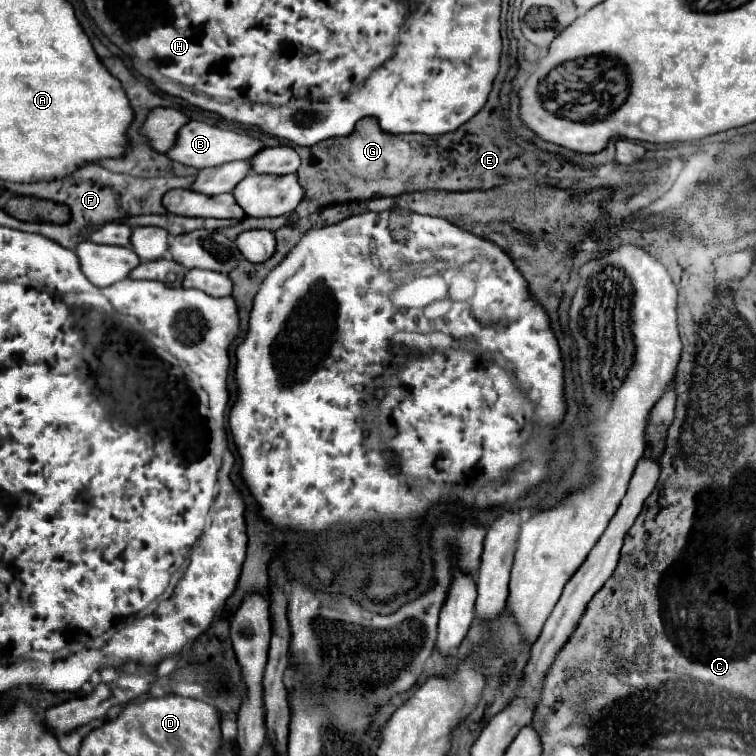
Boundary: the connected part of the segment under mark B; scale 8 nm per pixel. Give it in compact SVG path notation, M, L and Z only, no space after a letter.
M192 120L180 130L180 136L178 136L174 148L168 152L168 158L176 160L184 166L194 166L194 168L202 170L202 168L220 166L220 164L234 162L234 160L250 160L262 148L264 148L264 144L254 136L238 134L234 130L228 130L228 128L220 128L220 126L212 126L212 124L206 124L206 122Z

